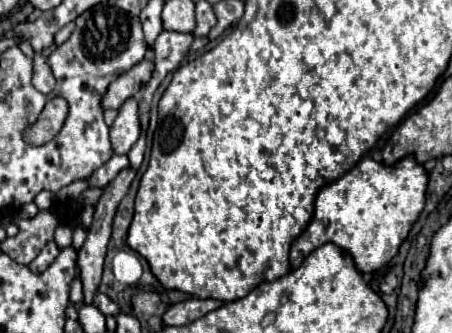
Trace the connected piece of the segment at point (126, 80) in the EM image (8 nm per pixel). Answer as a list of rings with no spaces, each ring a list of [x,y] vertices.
[[[141,60],[137,66],[133,66],[131,70],[123,72],[121,76],[117,76],[117,78],[109,84],[107,92],[103,94],[103,98],[101,98],[101,108],[103,108],[103,110],[107,110],[107,108],[113,108],[113,110],[121,108],[121,104],[123,104],[129,96],[133,96],[141,86],[145,86],[145,84],[149,82],[151,72],[153,72],[153,62],[151,62],[151,60]]]

